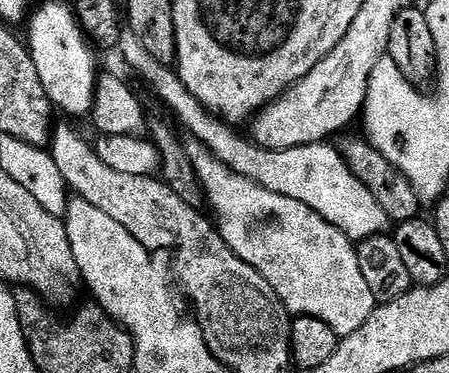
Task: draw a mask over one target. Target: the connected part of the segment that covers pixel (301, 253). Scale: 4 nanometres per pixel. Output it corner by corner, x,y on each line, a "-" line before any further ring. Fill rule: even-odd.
194,138
188,141
185,144
187,157
203,187
206,203
209,208
211,204
215,211
213,220
218,232
233,254
269,282
289,313
296,317
317,318
330,326
340,338
353,334
353,330
361,330
361,326
365,326
365,318
369,318
369,314
373,314
377,306
377,297
369,282
365,282
361,266
357,266
357,248
353,241
341,230
337,230
336,226
325,222
309,206
263,189
249,178
235,173
229,166
223,165
201,141

